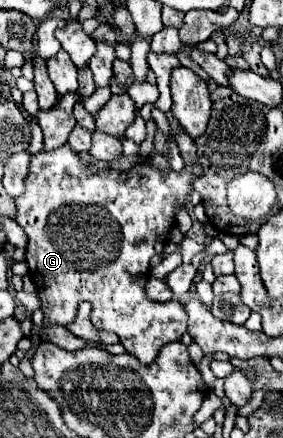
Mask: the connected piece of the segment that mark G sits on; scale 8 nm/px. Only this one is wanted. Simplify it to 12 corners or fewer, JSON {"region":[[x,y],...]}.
{"region":[[31,157],[17,223],[45,325],[91,323],[149,365],[179,301],[145,297],[201,175]]}

